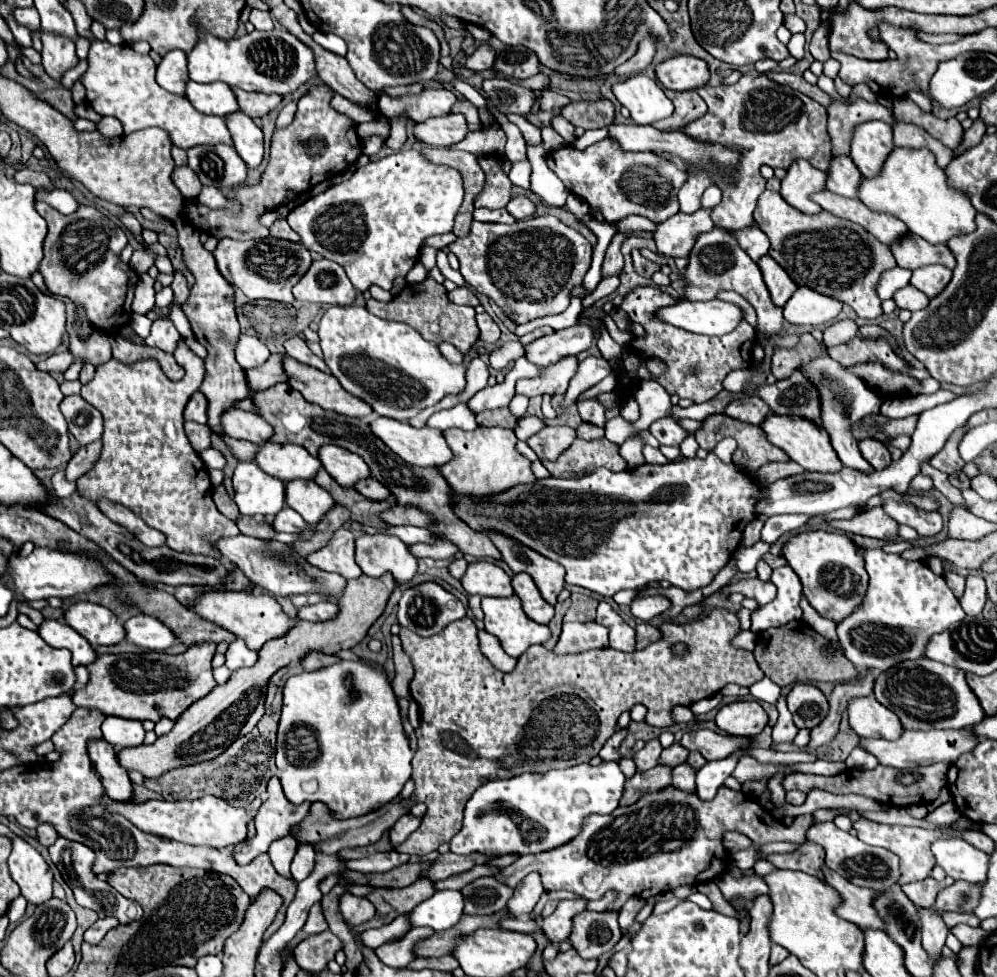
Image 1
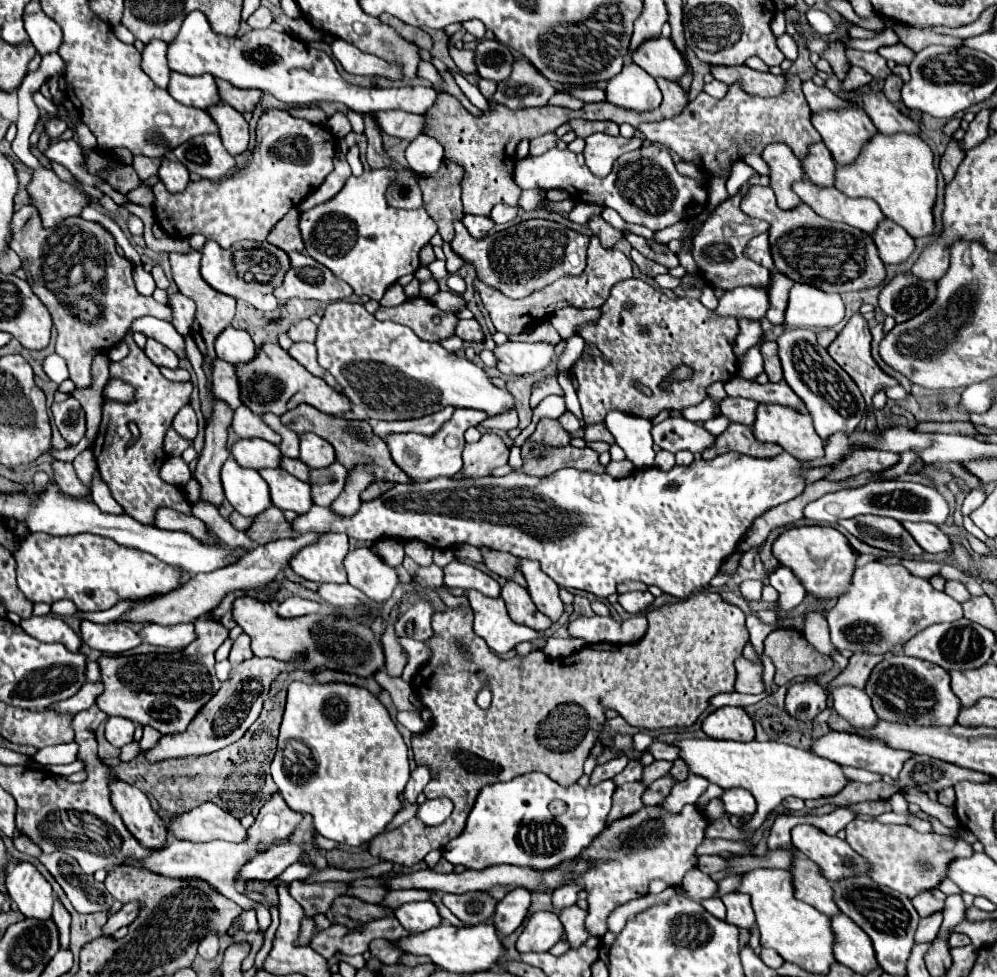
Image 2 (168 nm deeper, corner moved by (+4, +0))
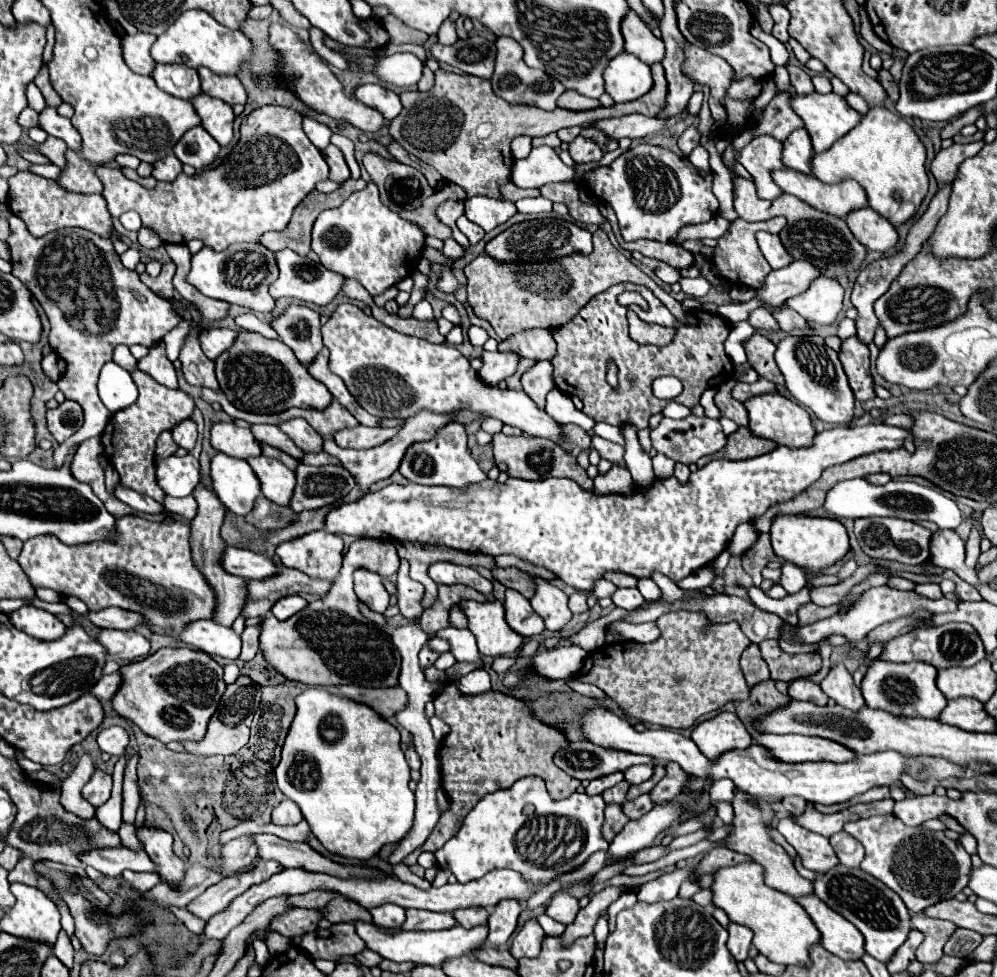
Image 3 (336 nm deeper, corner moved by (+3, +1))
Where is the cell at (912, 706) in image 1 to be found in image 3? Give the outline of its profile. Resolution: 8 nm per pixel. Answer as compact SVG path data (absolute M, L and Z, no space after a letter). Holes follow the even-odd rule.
M874 660L864 674L860 692L866 700L866 706L886 710L894 716L922 716L922 718L938 718L944 710L948 700L936 688L936 668L926 662L908 662L908 664L894 664Z

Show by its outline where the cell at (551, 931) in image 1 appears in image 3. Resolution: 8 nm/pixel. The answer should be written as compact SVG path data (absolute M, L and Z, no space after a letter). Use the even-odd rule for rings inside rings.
M528 920L524 928L516 934L510 946L510 954L520 960L520 958L536 958L540 954L540 946L544 940L544 930L536 920Z

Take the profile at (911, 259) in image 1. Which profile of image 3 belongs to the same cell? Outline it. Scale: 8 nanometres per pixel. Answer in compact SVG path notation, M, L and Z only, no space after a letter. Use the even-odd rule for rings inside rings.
M870 206L858 208L846 216L846 224L854 238L870 250L886 252L898 242L898 234L890 222L878 216Z

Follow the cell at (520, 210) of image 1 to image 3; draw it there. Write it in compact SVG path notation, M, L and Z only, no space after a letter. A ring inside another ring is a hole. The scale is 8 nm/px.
M494 198L466 200L466 218L470 218L474 224L478 224L486 232L504 224L514 214L516 214L516 206L512 202L494 200Z

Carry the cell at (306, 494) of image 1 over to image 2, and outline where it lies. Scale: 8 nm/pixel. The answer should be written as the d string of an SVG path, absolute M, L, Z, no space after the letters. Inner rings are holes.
M263 469L259 473L269 483L275 507L291 509L299 515L307 513L313 507L313 499L309 497L309 485L299 481L285 469Z

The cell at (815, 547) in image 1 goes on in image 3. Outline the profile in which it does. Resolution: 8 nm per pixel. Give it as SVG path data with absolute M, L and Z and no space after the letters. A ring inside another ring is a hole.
M782 514L772 520L770 538L772 538L772 548L776 556L802 566L808 572L818 572L832 566L850 550L846 528L836 518Z

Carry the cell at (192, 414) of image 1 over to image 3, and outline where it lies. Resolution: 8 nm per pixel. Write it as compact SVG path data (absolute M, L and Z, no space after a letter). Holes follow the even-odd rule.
M184 420L176 428L172 428L172 438L180 448L190 452L196 444L196 424L192 420Z

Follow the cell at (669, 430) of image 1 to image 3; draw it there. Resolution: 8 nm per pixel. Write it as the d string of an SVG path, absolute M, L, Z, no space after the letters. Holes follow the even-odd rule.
M686 416L682 420L670 420L670 418L662 418L658 428L654 428L650 432L652 438L652 446L656 452L662 452L664 456L672 458L674 462L682 462L686 466L696 464L702 456L714 454L718 450L722 450L726 446L726 434L722 432L722 426L718 420L712 418L698 418L698 416Z

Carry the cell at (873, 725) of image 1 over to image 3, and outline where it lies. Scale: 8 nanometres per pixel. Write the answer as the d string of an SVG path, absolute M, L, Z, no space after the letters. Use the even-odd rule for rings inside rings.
M842 662L830 668L826 678L820 682L820 686L828 698L832 698L836 704L840 704L848 710L858 710L864 706L860 688L854 686L852 674L846 670L846 666Z

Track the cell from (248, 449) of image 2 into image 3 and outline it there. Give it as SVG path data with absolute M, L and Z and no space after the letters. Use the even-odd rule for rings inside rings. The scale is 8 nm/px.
M216 422L210 428L210 444L214 450L232 458L260 456L260 446L248 428L240 428L234 422Z

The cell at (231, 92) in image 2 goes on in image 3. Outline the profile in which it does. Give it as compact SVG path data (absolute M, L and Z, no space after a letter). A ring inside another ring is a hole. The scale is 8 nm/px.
M198 68L202 92L224 100L226 104L246 104L246 90L236 76L218 76L208 68Z

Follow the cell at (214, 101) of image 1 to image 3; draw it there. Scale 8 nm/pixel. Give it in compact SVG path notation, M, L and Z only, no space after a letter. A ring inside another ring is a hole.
M158 64L150 74L156 86L176 98L192 100L200 94L200 78L194 68L186 68L182 64Z

